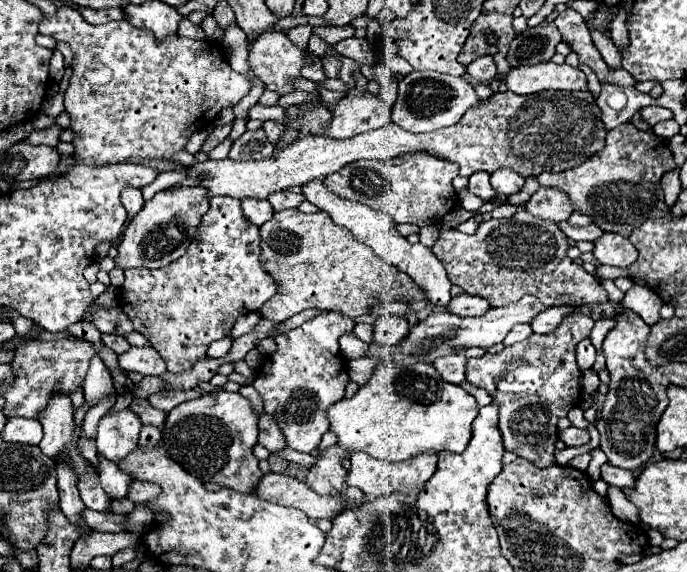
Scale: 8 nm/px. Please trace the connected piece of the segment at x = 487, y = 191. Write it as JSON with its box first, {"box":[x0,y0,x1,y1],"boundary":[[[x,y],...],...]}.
{"box":[467,172,495,200],"boundary":[[[475,172],[471,178],[469,178],[469,188],[467,188],[471,194],[479,196],[481,200],[493,200],[495,198],[495,192],[489,184],[489,174],[487,172]]]}

